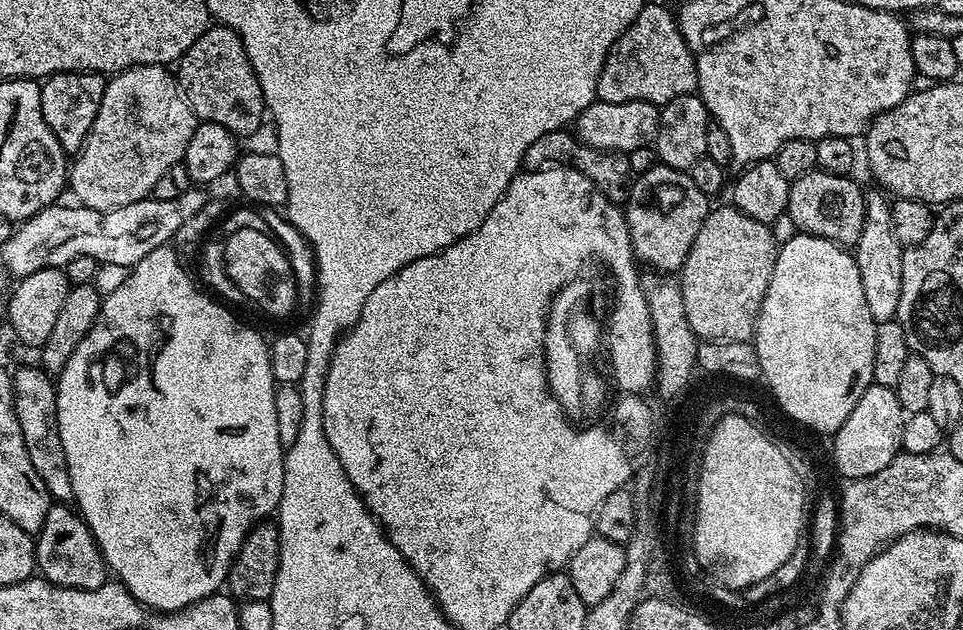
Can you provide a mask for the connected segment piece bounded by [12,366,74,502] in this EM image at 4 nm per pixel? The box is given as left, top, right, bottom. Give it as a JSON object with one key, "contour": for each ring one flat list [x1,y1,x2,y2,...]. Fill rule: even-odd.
{"contour":[[39,366,15,369,12,372,12,393,14,414,18,414,18,426,22,426,22,442,26,442,26,454,30,454,30,463,34,465,38,478,42,478,42,486,46,486,53,501,71,501,74,486,70,478,70,466,66,466,66,450,62,450,62,434,58,434,53,377]]}

